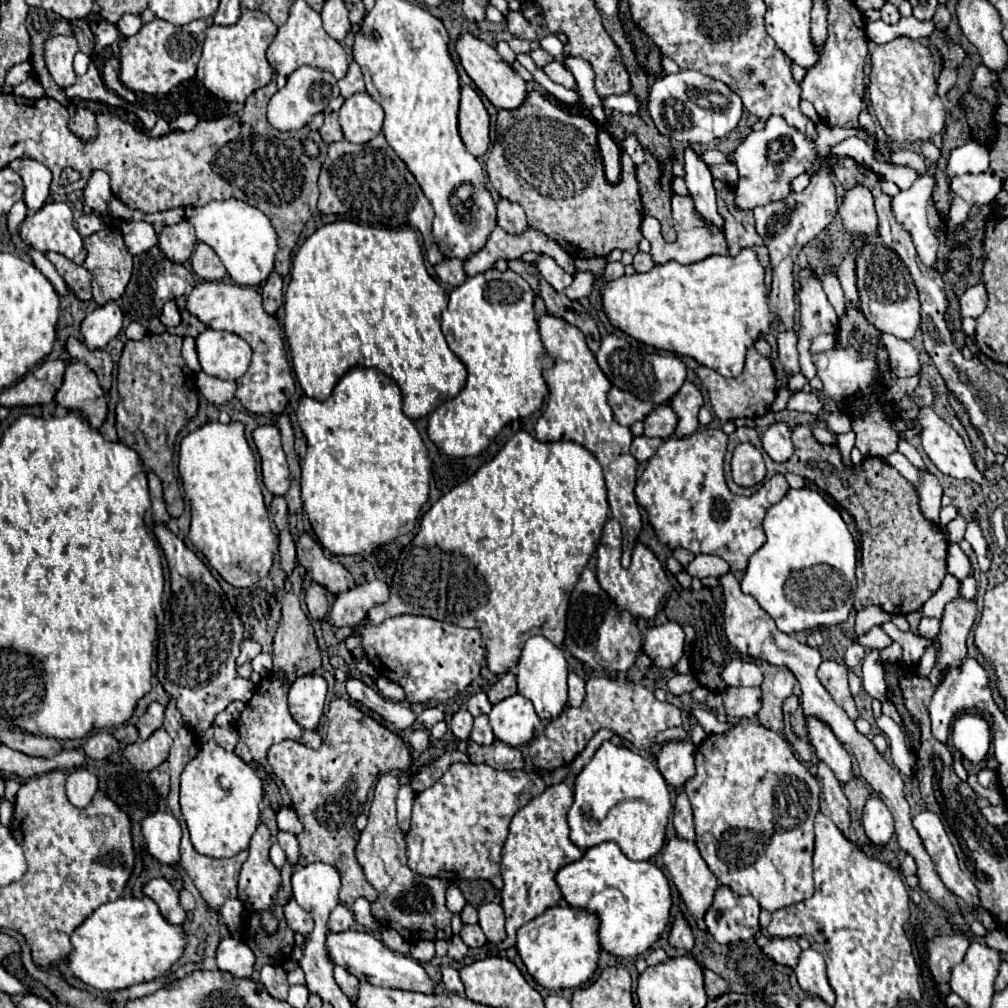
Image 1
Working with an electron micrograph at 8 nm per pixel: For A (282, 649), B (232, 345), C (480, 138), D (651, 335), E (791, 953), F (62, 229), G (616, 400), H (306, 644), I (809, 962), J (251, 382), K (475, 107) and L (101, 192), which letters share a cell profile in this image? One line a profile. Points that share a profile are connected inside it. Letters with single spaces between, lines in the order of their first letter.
A H
B
C K
D
E
F
G
I
J
L

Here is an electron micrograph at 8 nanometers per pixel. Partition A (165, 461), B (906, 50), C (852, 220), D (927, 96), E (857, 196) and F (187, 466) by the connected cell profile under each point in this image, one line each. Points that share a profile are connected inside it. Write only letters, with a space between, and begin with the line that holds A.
A
B D
C E
F

